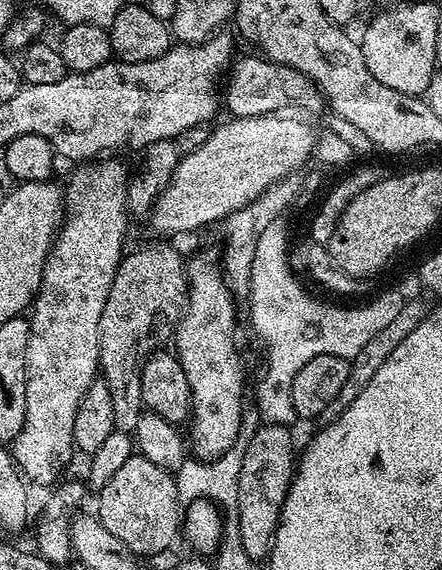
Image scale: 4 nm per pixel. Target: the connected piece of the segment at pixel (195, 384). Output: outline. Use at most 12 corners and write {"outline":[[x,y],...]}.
{"outline":[[186,261],[173,352],[189,378],[189,452],[243,432],[247,372],[218,263]]}

